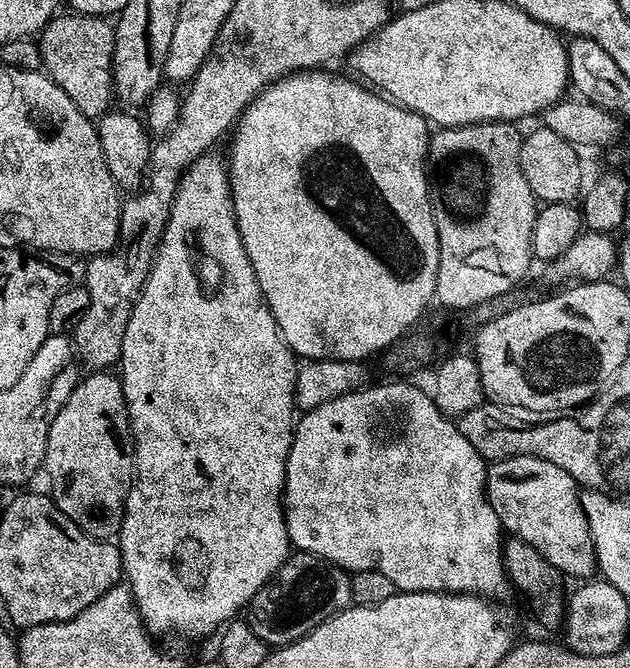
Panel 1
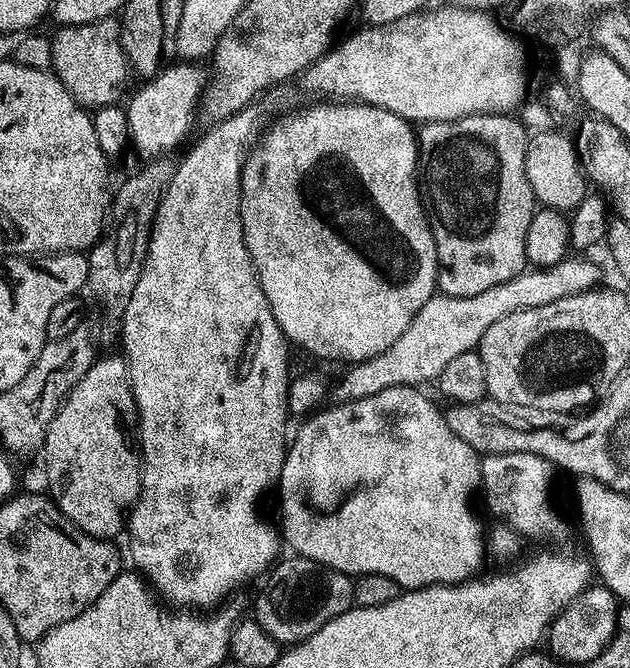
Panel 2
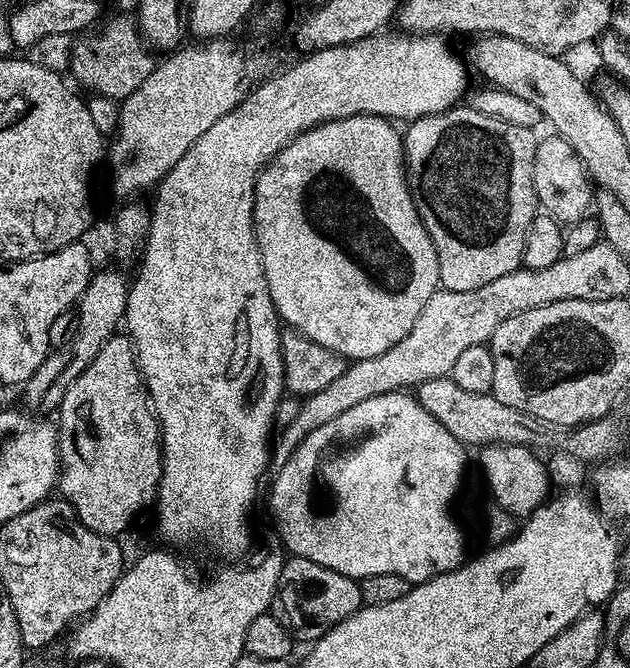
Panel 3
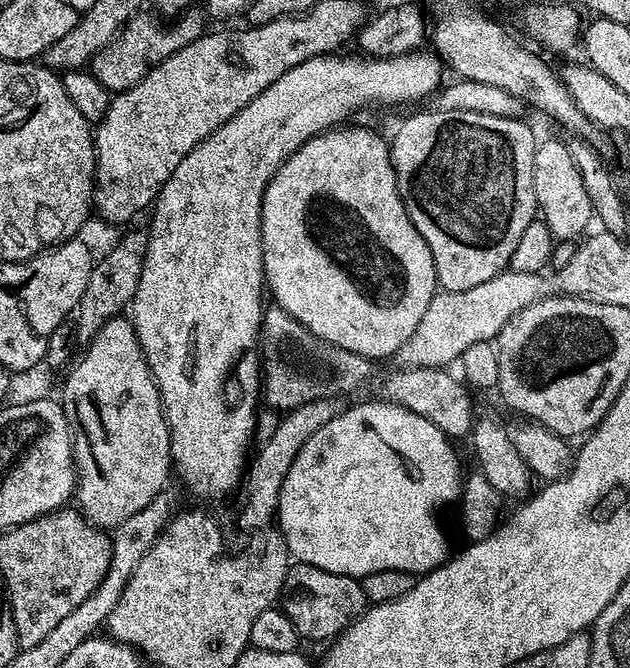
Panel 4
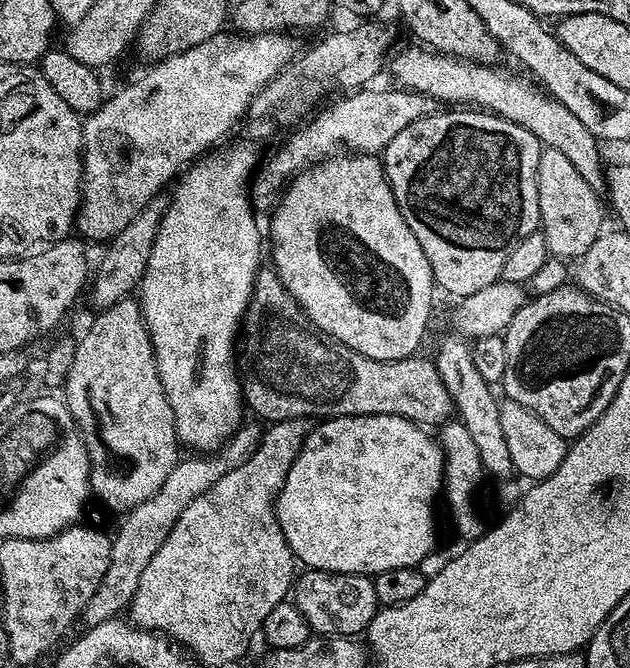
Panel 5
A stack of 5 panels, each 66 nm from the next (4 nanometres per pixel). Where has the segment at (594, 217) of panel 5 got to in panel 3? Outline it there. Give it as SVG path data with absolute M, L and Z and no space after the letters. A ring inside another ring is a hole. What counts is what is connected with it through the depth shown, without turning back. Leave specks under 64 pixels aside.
M548 134L545 140L537 139L532 177L537 205L561 225L571 226L583 221L587 212L589 215L594 204L594 184L570 142L555 134Z

